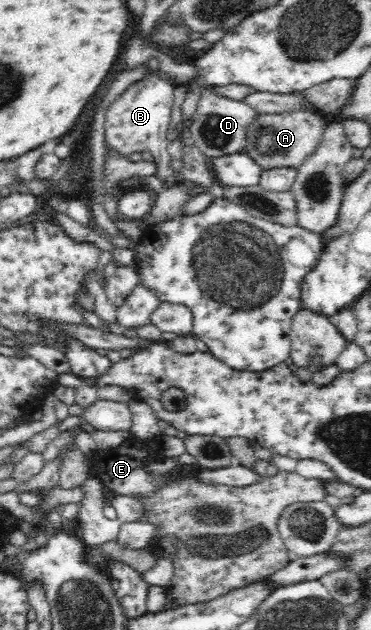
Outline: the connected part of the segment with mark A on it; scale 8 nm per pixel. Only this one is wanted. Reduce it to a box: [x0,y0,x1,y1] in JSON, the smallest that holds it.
[251,110,327,170]

